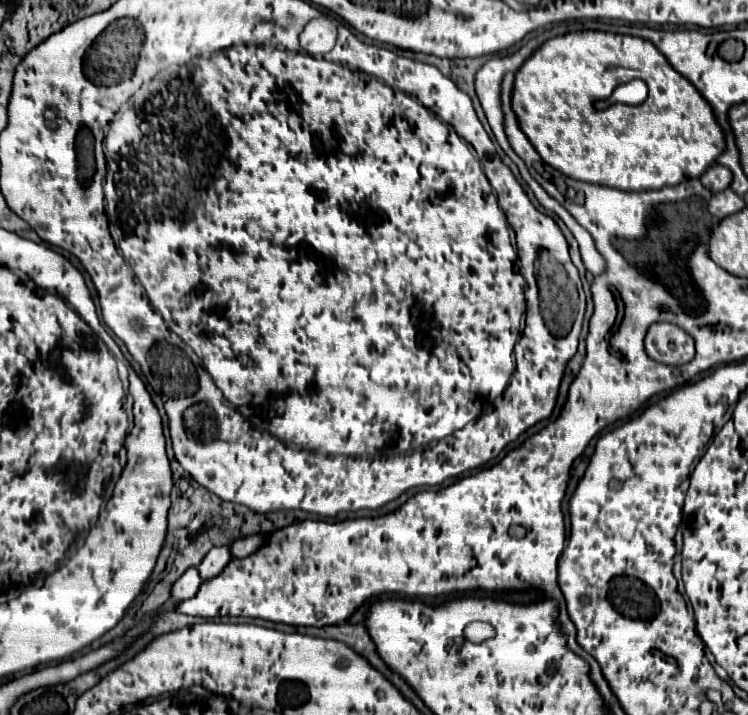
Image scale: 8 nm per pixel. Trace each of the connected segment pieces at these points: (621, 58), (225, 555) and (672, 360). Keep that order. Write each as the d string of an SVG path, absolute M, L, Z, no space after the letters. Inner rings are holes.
M575 31L545 41L515 73L511 107L521 131L547 165L561 171L565 177L621 191L661 189L701 177L721 151L725 151L721 127L701 93L669 65L653 43L631 35ZM631 79L643 79L649 85L649 97L641 105L615 103L603 111L593 107L593 101L607 99L617 85Z
M213 547L213 551L209 551L209 553L205 555L205 559L203 559L201 565L197 567L197 571L199 571L201 579L207 581L207 579L217 577L217 575L225 569L225 565L227 565L229 561L231 561L231 557L229 557L229 547Z
M653 323L645 337L647 355L665 365L685 365L695 355L693 337L673 323Z

